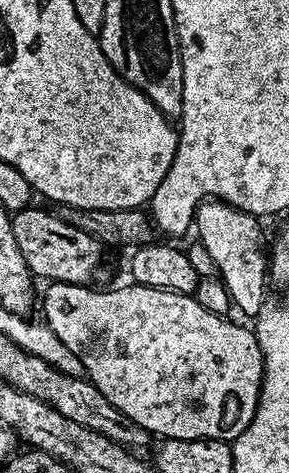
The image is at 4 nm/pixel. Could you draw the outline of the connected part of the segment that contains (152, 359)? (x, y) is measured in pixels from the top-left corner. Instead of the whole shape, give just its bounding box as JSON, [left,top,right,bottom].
[40,281,262,441]

